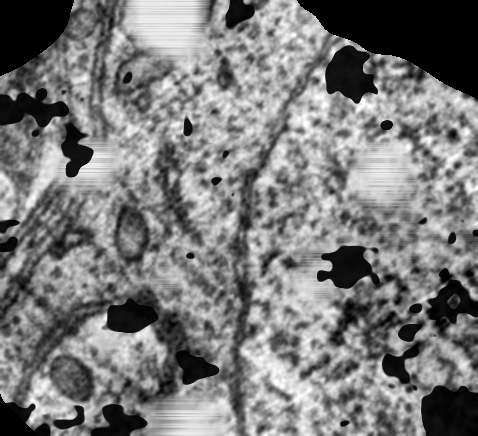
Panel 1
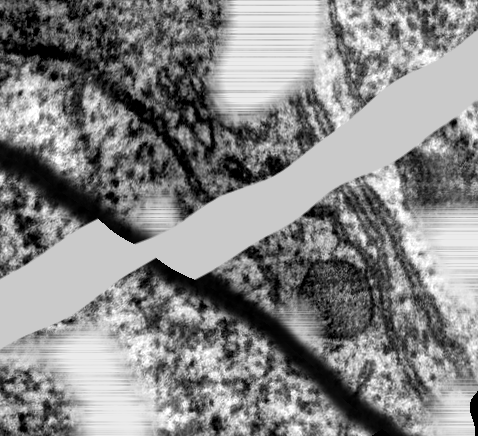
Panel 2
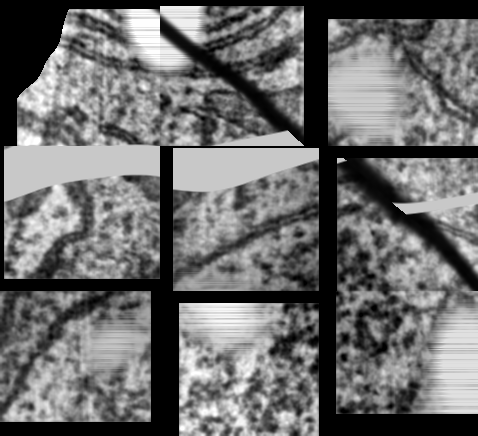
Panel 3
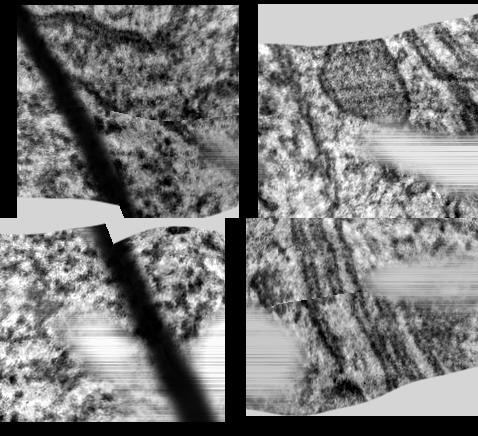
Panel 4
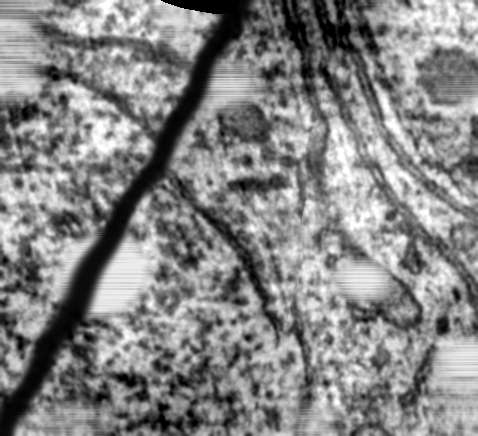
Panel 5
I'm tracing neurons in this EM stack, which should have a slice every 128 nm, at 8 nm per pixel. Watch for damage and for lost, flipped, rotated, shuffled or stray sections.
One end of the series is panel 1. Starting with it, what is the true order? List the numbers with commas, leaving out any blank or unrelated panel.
1, 5, 3, 4, 2

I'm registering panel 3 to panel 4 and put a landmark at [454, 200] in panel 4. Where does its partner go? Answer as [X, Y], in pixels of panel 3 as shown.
[440, 98]

